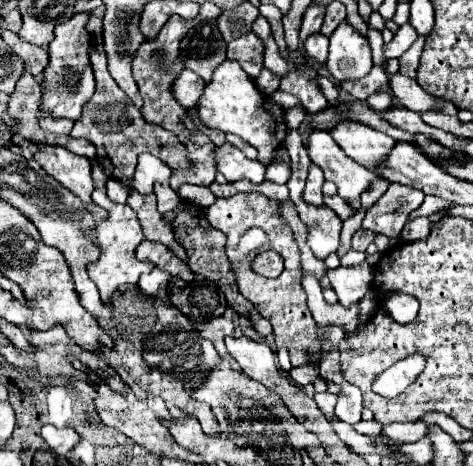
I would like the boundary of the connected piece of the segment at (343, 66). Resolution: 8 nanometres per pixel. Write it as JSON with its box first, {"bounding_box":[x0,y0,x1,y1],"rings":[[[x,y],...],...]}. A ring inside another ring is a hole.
{"bounding_box":[327,22,371,82],"rings":[[[341,22],[337,30],[329,38],[329,58],[327,72],[343,82],[343,80],[359,80],[371,72],[371,50],[365,36],[355,32],[347,22]]]}

